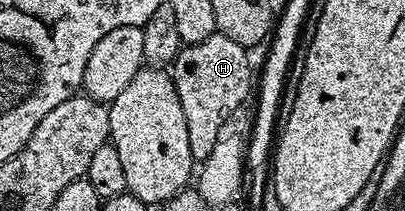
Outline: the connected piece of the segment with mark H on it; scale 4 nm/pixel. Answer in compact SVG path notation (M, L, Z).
M214 33L206 42L194 42L181 47L170 65L170 75L182 102L186 118L186 134L190 134L190 154L193 161L203 162L218 142L218 130L234 110L245 103L248 91L254 88L254 72L248 61L249 49L243 48L234 38Z

